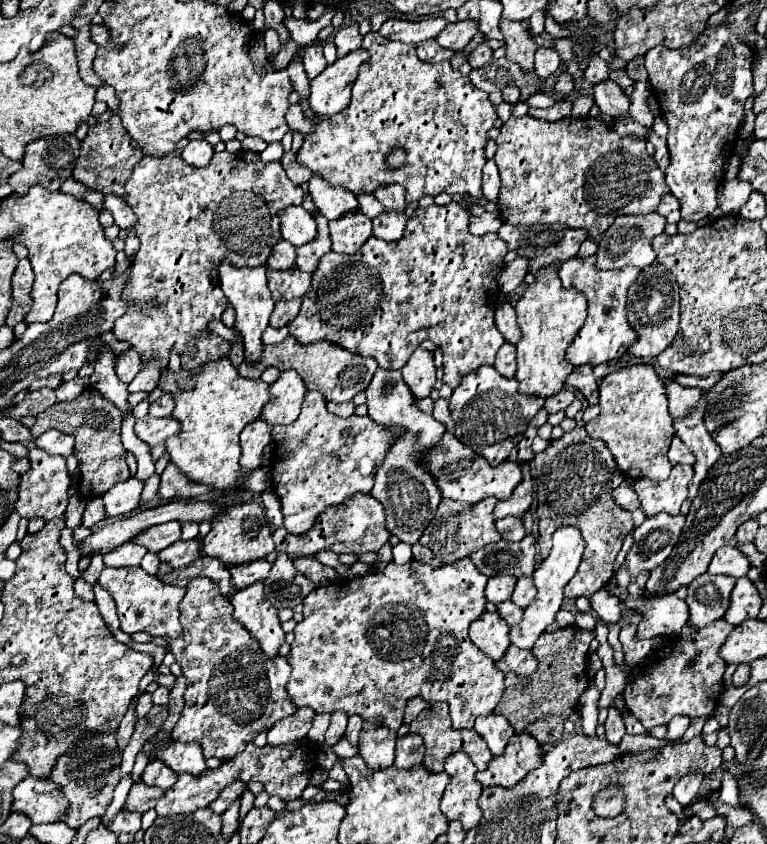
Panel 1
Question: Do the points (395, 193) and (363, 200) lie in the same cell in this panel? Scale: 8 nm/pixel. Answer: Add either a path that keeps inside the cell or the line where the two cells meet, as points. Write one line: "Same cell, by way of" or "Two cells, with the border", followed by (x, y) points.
Two cells, with the border (374, 194), (374, 197), (376, 197), (376, 199), (385, 207), (385, 210)

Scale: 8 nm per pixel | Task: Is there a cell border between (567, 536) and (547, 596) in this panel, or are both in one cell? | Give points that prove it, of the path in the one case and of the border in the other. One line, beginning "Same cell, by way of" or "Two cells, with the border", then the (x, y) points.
Same cell, by way of (550, 593)

